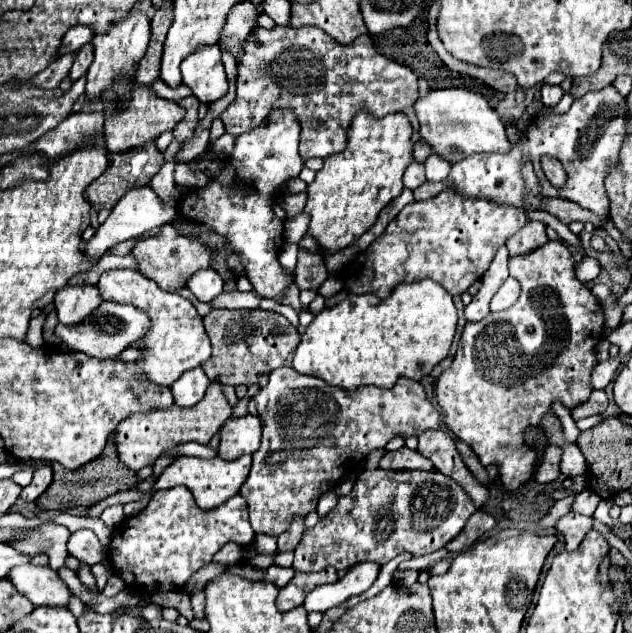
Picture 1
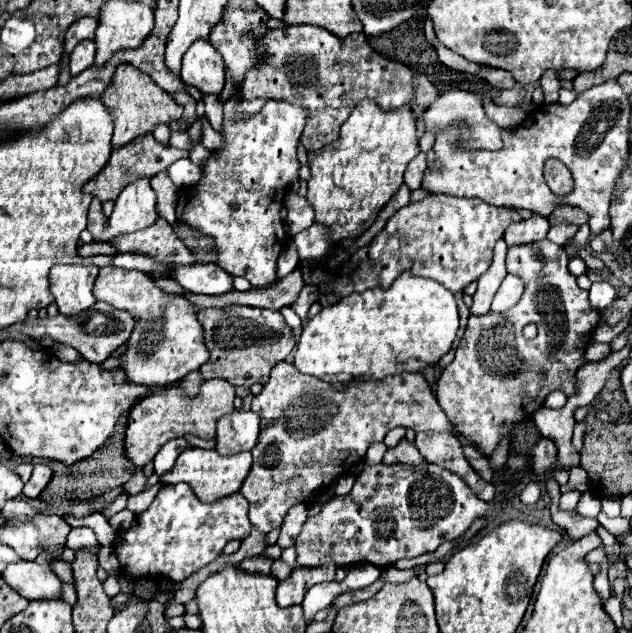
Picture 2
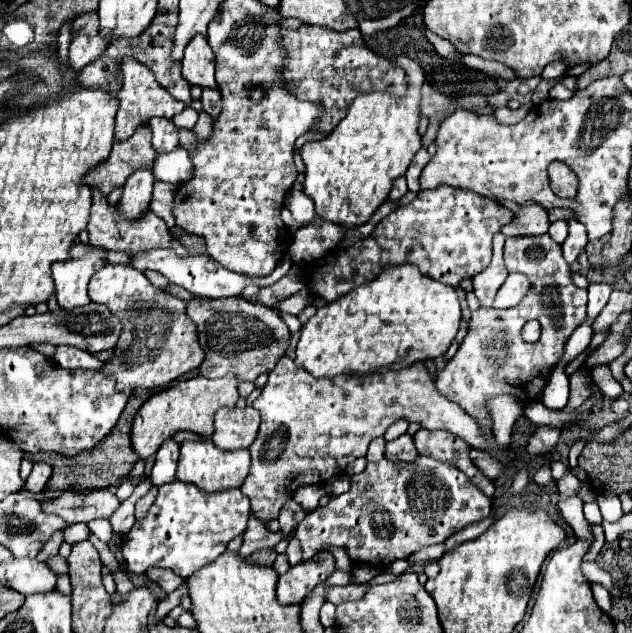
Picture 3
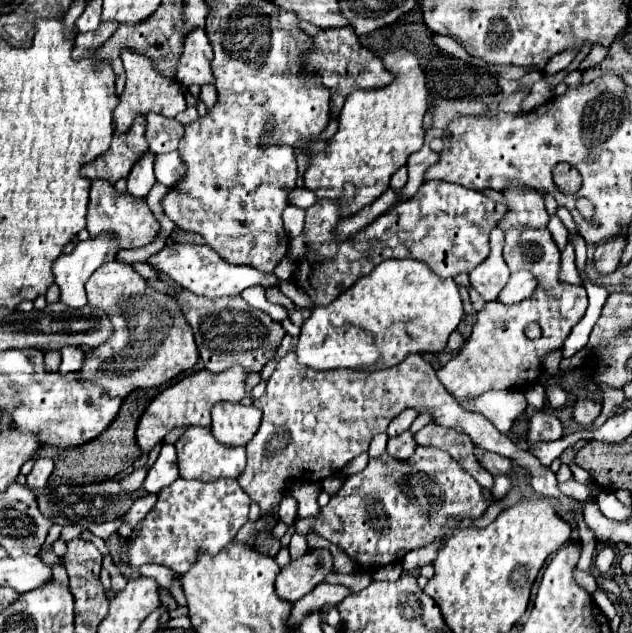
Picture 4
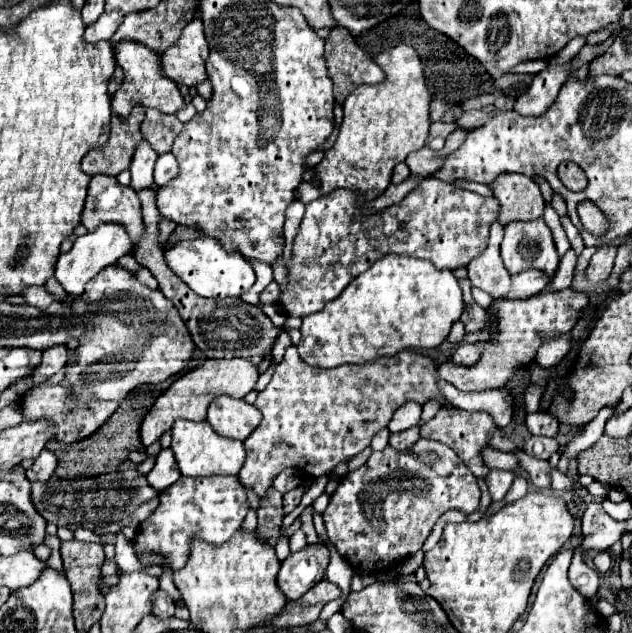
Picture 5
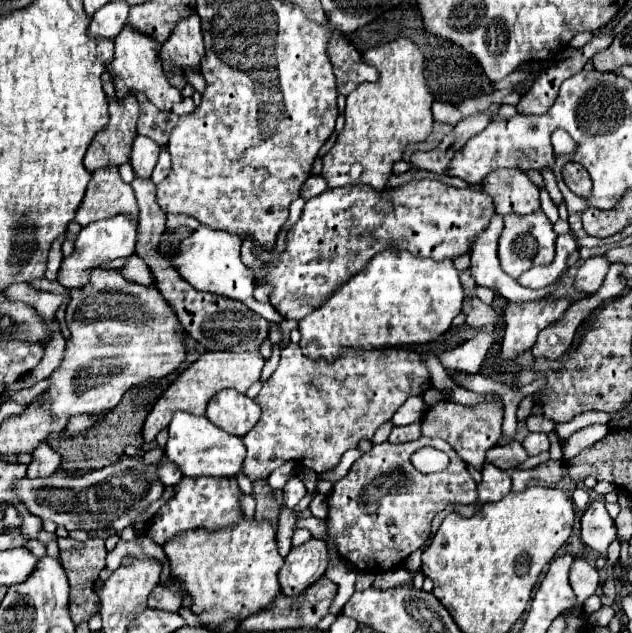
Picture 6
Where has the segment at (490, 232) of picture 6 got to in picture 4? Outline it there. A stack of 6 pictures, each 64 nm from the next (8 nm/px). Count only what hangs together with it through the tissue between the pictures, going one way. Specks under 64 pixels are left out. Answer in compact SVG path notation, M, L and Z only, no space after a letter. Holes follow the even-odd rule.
M496 226L490 234L488 258L470 272L470 286L476 292L480 292L488 302L498 298L498 294L504 290L510 278L510 270L502 258L502 246L504 246L504 232ZM568 242L568 246L566 246L564 252L562 252L560 282L566 282L566 284L582 284L582 282L580 282L580 276L578 276L576 262L574 262L574 248L572 248L570 242Z

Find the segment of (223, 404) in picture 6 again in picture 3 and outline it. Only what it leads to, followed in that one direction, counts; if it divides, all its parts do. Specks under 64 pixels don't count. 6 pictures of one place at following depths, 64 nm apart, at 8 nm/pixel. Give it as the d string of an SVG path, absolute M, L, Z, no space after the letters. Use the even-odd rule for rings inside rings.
M220 408L214 416L214 434L212 440L222 450L248 448L260 426L260 412L256 408Z

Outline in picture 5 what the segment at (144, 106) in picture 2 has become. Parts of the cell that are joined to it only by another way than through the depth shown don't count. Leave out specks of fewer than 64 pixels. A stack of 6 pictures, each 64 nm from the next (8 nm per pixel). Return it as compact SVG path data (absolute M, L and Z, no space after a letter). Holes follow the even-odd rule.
M120 40L114 46L114 54L116 54L116 64L124 72L124 80L122 80L120 88L116 90L116 94L112 96L112 112L126 118L132 104L152 106L152 108L158 108L164 114L174 114L178 108L184 106L184 98L178 92L176 82L168 80L160 72L160 54L158 52L152 52L152 48L146 48L144 44L134 42L134 40Z

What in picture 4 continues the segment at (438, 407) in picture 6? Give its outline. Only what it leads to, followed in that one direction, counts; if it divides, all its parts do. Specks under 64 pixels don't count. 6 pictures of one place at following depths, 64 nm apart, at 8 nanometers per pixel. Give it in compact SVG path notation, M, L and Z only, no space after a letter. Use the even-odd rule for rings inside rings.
M430 422L428 426L424 426L422 430L416 432L416 442L418 444L432 444L432 446L438 446L442 450L446 450L454 460L458 460L462 464L462 468L466 472L470 472L484 488L492 488L492 474L486 472L476 456L474 456L474 448L476 444L468 438L468 434L464 432L458 432L454 428L446 428L446 426L440 426L438 422Z

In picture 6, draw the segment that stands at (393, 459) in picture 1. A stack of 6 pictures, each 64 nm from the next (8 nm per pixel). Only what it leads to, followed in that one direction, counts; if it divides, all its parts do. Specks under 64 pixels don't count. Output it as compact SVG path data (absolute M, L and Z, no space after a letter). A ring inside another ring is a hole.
M412 422L408 426L394 426L390 434L390 442L410 442L420 438L420 422Z

